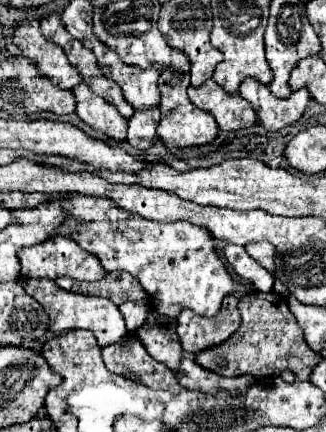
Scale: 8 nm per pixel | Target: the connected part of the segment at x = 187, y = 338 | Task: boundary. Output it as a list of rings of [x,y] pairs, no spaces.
[[[232,294],[224,298],[220,314],[213,318],[184,310],[184,314],[180,314],[178,318],[180,344],[186,354],[200,354],[206,348],[222,344],[240,326],[240,322],[242,320],[238,310],[238,298]]]

